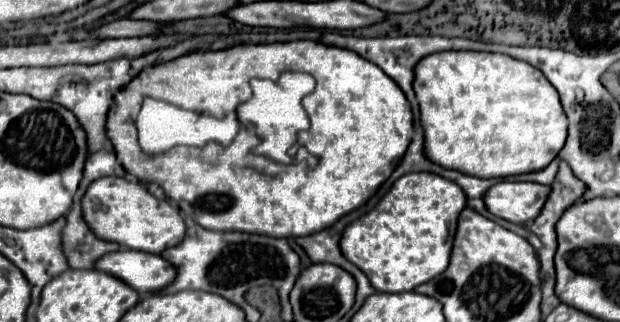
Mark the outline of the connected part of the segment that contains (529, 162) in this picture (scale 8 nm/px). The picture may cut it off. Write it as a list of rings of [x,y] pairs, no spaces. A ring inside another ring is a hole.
[[[434,52],[414,72],[424,128],[424,154],[444,168],[478,178],[504,178],[546,168],[562,150],[568,120],[558,92],[528,62],[488,52]]]

